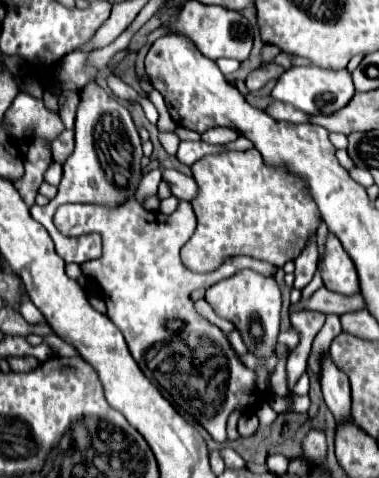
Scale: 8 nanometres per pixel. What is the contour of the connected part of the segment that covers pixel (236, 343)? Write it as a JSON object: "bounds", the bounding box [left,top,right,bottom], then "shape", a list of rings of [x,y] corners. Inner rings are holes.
{"bounds":[227,330,249,356],"shape":[[[235,330],[235,332],[231,332],[231,334],[227,334],[229,336],[229,342],[231,342],[231,346],[233,346],[233,350],[239,354],[239,356],[243,356],[243,354],[249,354],[249,348],[243,344],[243,338],[241,338],[241,334]]]}

